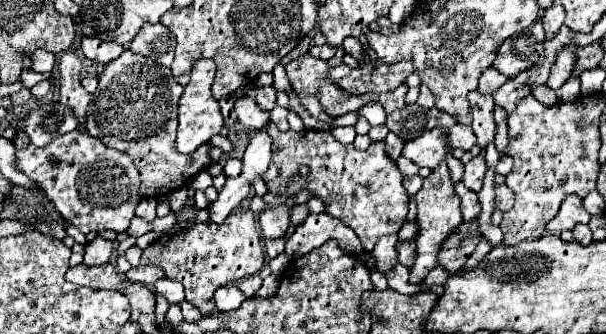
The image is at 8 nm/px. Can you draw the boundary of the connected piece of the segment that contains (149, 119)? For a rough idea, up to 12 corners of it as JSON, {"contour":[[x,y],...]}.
{"contour":[[130,50],[100,74],[86,130],[132,156],[140,198],[212,164],[176,150],[184,88]]}

